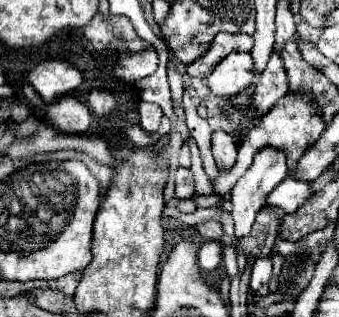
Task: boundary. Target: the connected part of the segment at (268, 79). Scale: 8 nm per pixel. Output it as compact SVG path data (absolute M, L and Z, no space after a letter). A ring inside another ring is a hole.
M273 52L267 68L261 72L261 78L257 80L257 88L253 94L255 108L261 114L265 114L287 92L289 92L289 82L287 82L283 60L281 60L281 56L277 56L277 52Z

